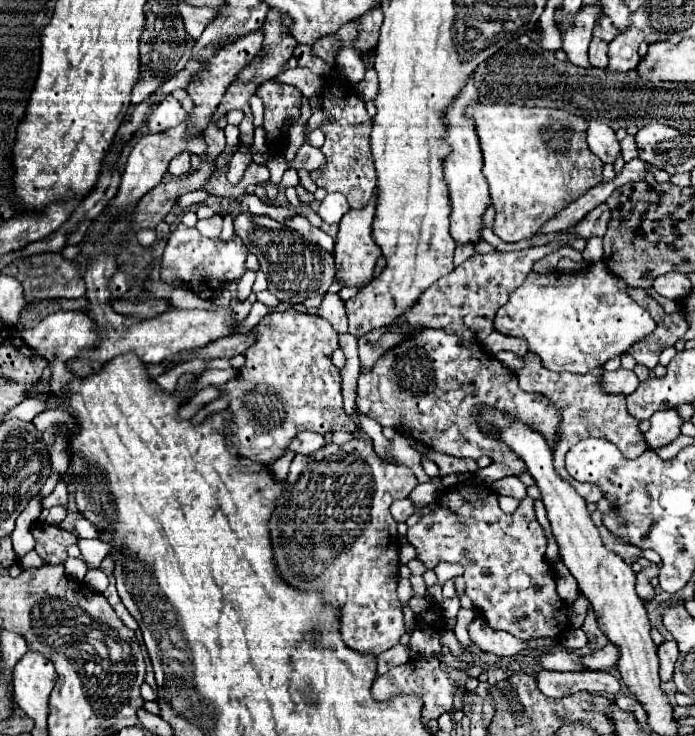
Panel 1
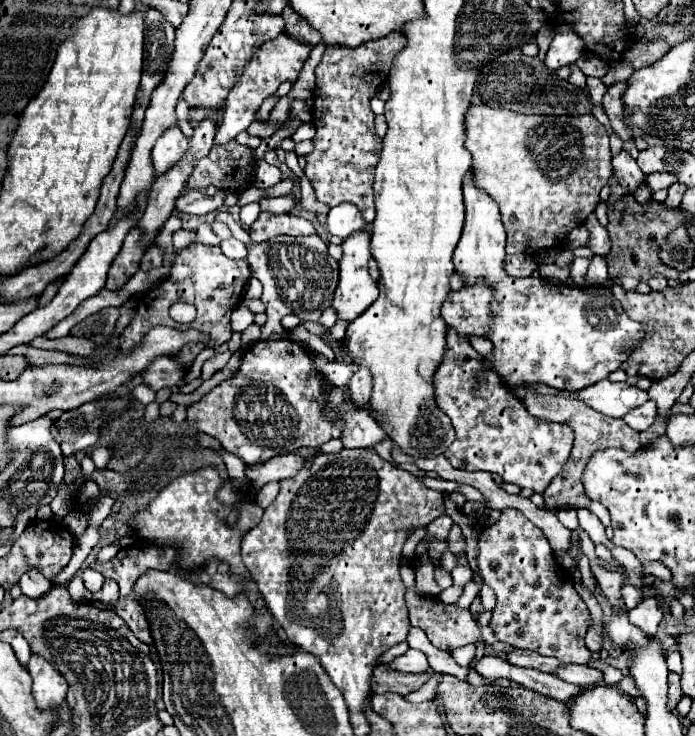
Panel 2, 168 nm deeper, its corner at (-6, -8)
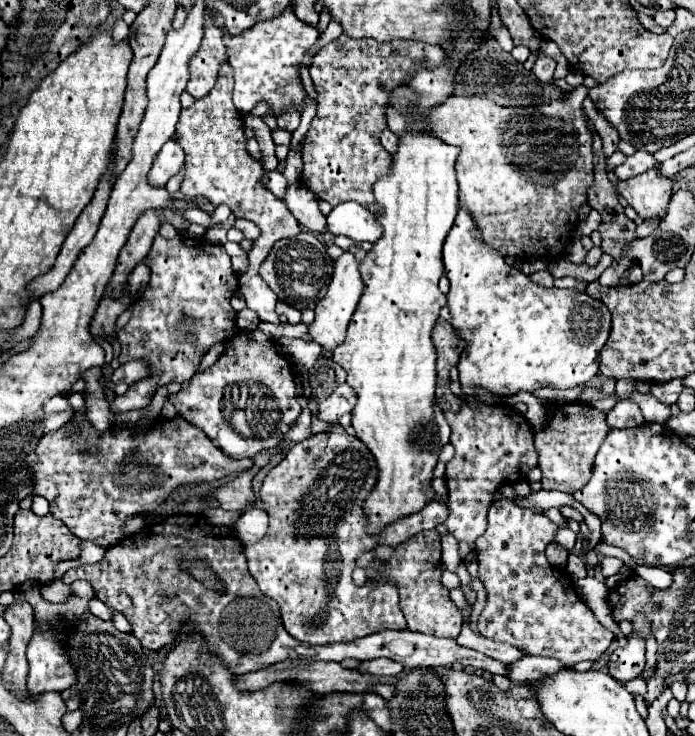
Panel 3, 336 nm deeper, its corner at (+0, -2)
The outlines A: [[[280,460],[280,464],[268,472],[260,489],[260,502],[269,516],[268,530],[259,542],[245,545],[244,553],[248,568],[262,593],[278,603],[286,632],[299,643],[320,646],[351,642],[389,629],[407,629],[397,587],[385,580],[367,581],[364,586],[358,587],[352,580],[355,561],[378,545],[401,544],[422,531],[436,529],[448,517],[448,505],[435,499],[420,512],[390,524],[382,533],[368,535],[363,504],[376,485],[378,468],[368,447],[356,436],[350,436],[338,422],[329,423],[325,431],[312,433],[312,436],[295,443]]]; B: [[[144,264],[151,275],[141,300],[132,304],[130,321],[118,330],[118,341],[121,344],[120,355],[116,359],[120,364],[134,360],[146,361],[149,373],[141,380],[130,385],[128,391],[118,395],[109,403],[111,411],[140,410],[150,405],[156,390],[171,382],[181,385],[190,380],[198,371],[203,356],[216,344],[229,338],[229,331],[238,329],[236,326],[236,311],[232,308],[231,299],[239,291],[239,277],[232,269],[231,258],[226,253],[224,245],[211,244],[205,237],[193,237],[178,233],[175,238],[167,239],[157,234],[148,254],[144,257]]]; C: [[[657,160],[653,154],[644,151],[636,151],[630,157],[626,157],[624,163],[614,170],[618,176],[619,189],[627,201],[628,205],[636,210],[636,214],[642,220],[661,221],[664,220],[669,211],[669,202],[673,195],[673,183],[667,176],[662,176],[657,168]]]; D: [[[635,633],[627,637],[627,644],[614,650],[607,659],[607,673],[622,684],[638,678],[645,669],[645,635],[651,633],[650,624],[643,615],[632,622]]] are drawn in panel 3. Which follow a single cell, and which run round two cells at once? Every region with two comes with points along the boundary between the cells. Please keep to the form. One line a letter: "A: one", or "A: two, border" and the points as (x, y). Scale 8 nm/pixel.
A: one
B: one
C: two, border (656, 167), (649, 167), (644, 172), (620, 182)
D: one

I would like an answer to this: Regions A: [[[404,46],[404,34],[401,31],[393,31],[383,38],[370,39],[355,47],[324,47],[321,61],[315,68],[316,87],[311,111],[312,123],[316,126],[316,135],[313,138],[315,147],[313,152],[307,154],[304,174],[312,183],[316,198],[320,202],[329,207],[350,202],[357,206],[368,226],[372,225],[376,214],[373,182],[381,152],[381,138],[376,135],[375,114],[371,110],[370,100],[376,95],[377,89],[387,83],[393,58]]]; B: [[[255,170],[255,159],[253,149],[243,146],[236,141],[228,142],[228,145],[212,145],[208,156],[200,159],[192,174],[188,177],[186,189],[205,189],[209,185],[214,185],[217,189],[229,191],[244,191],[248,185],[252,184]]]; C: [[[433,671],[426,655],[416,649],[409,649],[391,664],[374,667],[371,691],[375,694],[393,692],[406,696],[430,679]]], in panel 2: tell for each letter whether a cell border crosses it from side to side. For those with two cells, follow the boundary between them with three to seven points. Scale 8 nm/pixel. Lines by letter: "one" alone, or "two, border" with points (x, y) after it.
A: one
B: one
C: two, border (388, 665), (403, 672), (430, 671)

